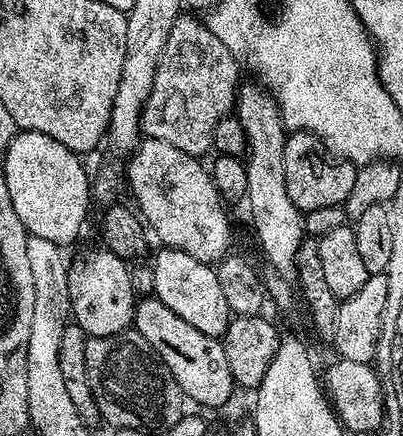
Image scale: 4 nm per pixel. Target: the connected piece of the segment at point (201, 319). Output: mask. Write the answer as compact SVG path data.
M169 248L160 250L152 259L156 276L154 297L168 304L168 308L172 308L172 312L176 312L180 320L185 320L187 324L192 324L192 328L204 332L204 336L221 339L226 333L232 315L228 308L228 299L220 289L217 269L213 265L196 260L186 252Z

